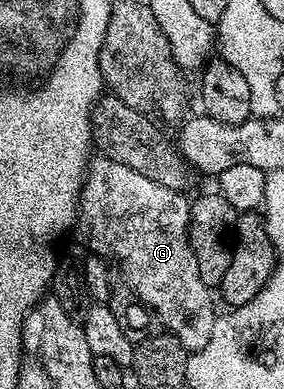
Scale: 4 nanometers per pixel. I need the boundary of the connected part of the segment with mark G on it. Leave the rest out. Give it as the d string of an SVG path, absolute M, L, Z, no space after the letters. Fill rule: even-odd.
M99 155L88 164L83 179L77 230L87 244L86 252L111 263L116 261L118 272L155 312L160 326L177 338L184 349L194 351L209 343L217 310L212 290L201 283L201 271L197 271L197 259L191 250L191 201L187 195L161 187L161 183L137 175L133 167Z

